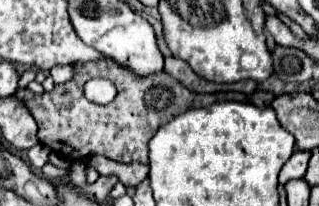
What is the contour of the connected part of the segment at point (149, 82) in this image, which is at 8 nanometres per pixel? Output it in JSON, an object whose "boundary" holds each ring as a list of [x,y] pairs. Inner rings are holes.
{"boundary":[[[110,59],[72,63],[72,71],[74,77],[70,81],[54,85],[52,91],[44,91],[42,95],[20,89],[16,91],[16,99],[28,107],[38,123],[38,141],[62,159],[80,161],[90,155],[104,155],[118,163],[148,163],[148,141],[158,131],[158,127],[172,121],[190,107],[202,107],[202,95],[188,91],[168,73],[134,79],[134,75],[122,71],[122,67]],[[92,77],[104,77],[116,85],[118,95],[112,103],[96,105],[84,97],[82,85]]]}

